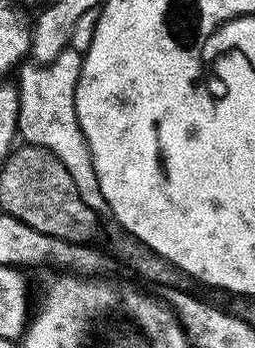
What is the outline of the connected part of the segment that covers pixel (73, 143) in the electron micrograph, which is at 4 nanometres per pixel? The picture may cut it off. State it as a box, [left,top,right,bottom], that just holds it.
[17,47,110,218]

